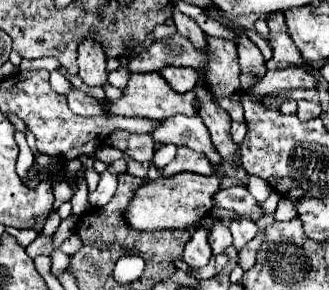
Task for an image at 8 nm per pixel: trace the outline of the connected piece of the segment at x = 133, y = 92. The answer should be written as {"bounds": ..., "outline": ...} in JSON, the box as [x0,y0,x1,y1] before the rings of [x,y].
{"bounds":[103,72,197,120],"outline":[[[159,72],[131,74],[127,80],[127,86],[121,92],[123,94],[117,100],[107,100],[107,98],[103,100],[107,112],[113,116],[149,116],[149,118],[159,118],[159,120],[167,120],[177,114],[197,116],[197,110],[193,108],[195,90],[179,94],[179,92],[171,90],[171,86],[167,86],[167,82],[163,82],[163,76]]]}

